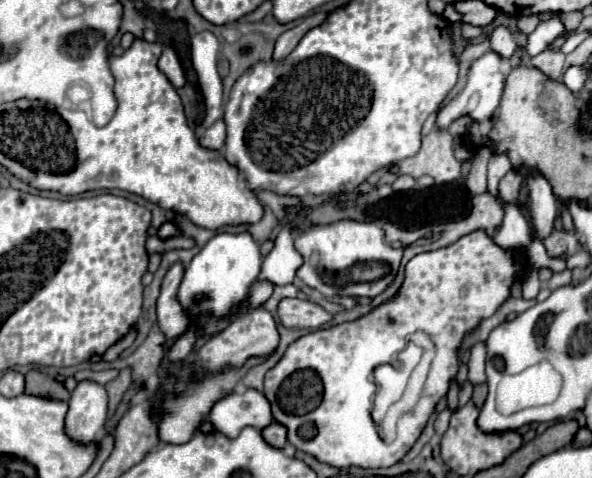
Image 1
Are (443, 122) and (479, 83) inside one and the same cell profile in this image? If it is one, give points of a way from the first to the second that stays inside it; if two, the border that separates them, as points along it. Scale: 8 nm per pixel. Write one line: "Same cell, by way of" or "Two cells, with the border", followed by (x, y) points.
Same cell, by way of (463, 98)

